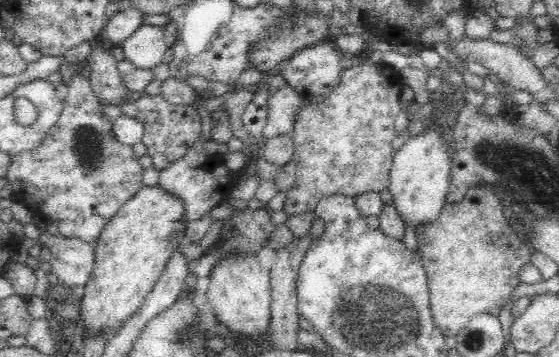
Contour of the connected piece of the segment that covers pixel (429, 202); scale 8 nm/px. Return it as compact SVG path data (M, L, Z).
M426 129L423 135L411 136L393 155L389 190L395 209L405 225L433 223L447 203L446 195L451 185L451 155L442 130Z

